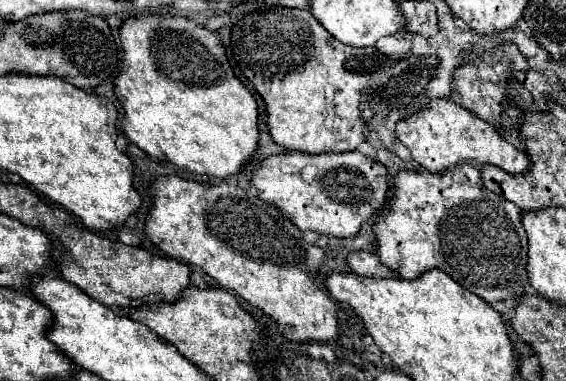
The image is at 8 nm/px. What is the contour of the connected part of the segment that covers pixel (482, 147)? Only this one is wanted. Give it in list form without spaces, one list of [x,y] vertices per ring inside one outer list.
[[[432,99],[418,113],[400,119],[396,123],[396,137],[412,153],[412,159],[426,171],[444,171],[462,161],[474,165],[490,163],[512,175],[518,175],[530,167],[528,157],[500,137],[490,123],[482,121],[452,99]]]

